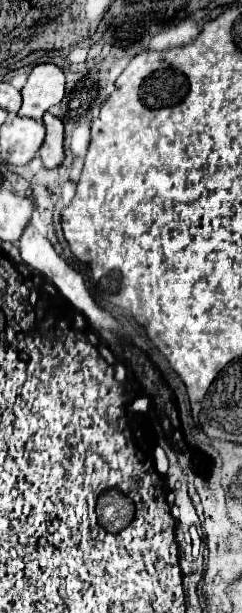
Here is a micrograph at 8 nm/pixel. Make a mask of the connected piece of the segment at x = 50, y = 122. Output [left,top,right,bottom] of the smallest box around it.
[39,113,65,169]

